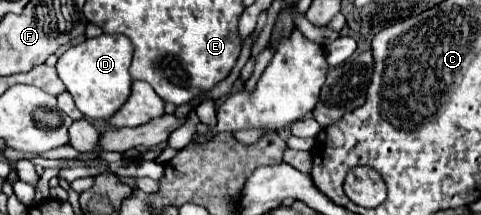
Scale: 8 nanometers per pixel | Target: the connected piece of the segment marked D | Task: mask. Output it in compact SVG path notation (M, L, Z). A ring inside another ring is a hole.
M101 34L97 38L89 38L77 46L71 46L57 62L59 78L65 88L73 96L75 106L89 120L109 120L129 98L131 94L131 54L133 44L127 36Z

